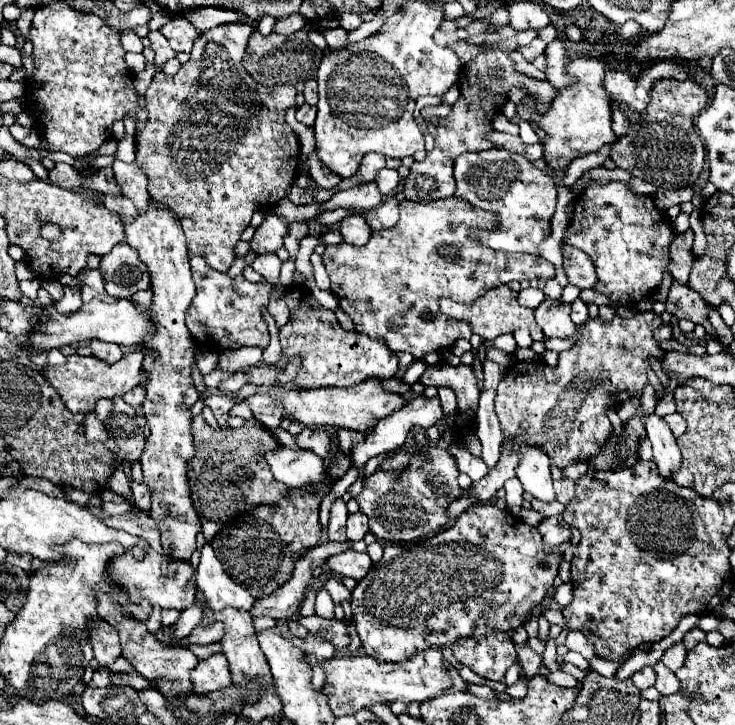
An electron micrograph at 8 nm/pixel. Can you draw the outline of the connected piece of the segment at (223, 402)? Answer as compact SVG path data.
M210 395L204 399L204 403L214 411L214 417L218 419L222 429L230 429L228 419L230 419L230 409L238 405L238 399L234 395Z

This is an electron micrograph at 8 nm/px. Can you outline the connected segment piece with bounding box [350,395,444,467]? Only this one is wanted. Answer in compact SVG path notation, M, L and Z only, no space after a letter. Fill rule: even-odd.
M418 395L418 397L412 397L402 409L398 409L398 411L394 411L392 415L380 419L380 421L376 423L376 427L372 429L372 433L366 435L366 439L364 439L362 443L358 443L358 445L352 447L352 453L350 453L352 463L354 463L356 467L366 465L368 459L372 459L372 457L376 457L376 455L382 455L382 453L386 453L386 451L392 451L392 449L400 447L400 445L406 441L408 431L410 431L414 425L420 425L420 427L426 427L426 429L428 429L428 427L432 427L432 425L434 425L438 419L442 419L442 417L444 417L444 413L442 413L440 399L438 399L438 397L434 397L434 399L420 397L420 395Z

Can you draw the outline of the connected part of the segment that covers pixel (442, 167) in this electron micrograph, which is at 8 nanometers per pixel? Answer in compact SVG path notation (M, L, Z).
M488 25L484 35L486 35L486 41L480 45L478 55L462 67L460 81L458 81L460 97L452 105L450 113L440 119L440 127L438 127L438 133L434 139L436 141L434 149L426 155L424 161L414 163L410 167L408 177L404 179L402 193L408 201L430 203L430 201L446 199L446 197L454 195L454 191L456 191L456 181L452 177L454 159L466 151L484 151L484 149L496 147L496 143L492 143L486 135L494 131L492 119L506 105L508 93L512 87L524 89L526 95L530 95L538 105L544 105L544 107L550 107L550 103L558 95L558 89L552 87L548 81L538 81L534 77L528 77L528 75L516 71L516 63L510 59L510 51L502 51L498 47L502 37L498 35L496 25Z

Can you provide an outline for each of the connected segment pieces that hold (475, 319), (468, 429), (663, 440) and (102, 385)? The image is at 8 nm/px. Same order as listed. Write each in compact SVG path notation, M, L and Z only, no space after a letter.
M500 285L500 287L488 289L474 303L456 303L452 299L440 299L440 311L456 321L466 321L472 333L480 335L486 341L492 341L502 333L514 333L516 329L528 329L534 341L542 341L544 333L540 331L540 325L534 321L534 309L520 307L516 301L516 295L518 293L512 291L508 285Z
M448 363L440 365L430 365L424 371L424 377L420 377L420 383L424 381L424 387L450 387L456 393L456 403L458 403L458 413L466 415L466 423L462 427L456 427L456 439L462 441L466 435L474 433L472 431L472 417L478 409L478 397L480 397L480 387L478 379L474 375L474 369L468 365L458 365L452 367Z
M650 415L646 417L646 435L652 441L654 463L658 465L658 475L666 481L672 481L672 475L682 465L682 455L670 427L664 423L662 417Z
M138 347L136 351L124 353L124 357L116 363L107 363L94 356L72 355L68 357L68 363L62 367L46 367L44 375L46 379L58 389L60 397L64 399L64 405L72 413L88 413L94 411L94 405L102 397L122 397L126 391L130 391L136 385L146 383L146 371L142 367L144 361L144 347Z

